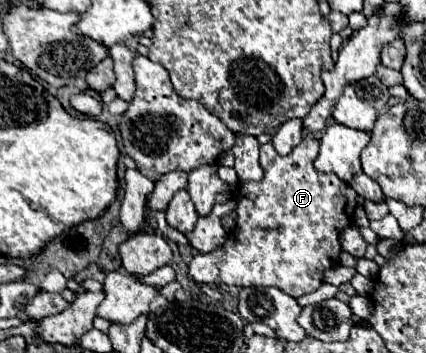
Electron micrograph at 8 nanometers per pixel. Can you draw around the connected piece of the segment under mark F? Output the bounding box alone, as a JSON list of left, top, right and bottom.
[188,137,356,297]

